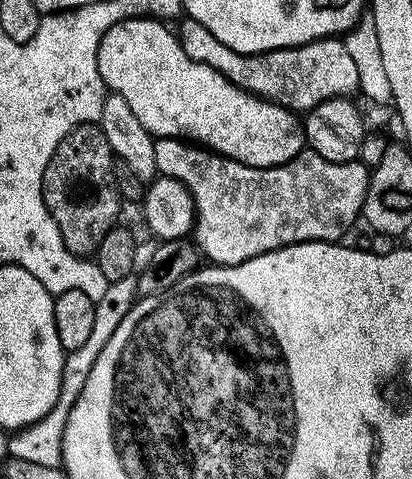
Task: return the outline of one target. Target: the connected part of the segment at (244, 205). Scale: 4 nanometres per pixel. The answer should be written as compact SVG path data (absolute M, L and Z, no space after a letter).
M164 136L156 139L153 158L157 158L158 175L179 180L189 190L195 203L193 243L215 266L240 264L249 258L257 258L262 252L284 248L286 244L310 240L342 241L351 223L360 219L371 181L369 168L359 160L329 162L321 158L321 154L310 150L300 152L288 164L279 164L276 168L254 168L194 142Z

